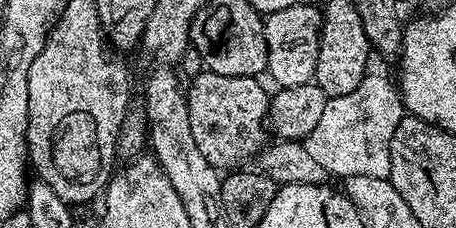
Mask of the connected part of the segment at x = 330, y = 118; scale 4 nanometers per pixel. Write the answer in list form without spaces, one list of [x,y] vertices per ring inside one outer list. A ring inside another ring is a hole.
[[[367,72],[352,95],[331,97],[316,127],[304,139],[308,154],[324,167],[331,178],[352,175],[385,177],[390,172],[390,140],[404,115],[399,90],[380,74]]]

